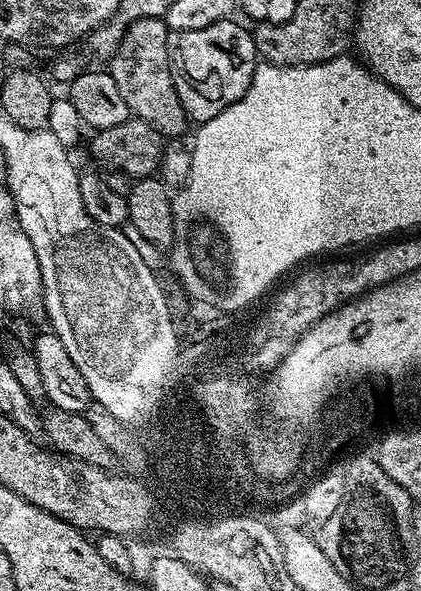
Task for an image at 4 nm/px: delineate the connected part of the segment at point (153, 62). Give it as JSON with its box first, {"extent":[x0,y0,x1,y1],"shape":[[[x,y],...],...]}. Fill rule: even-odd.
{"extent":[110,17,190,137],"shape":[[[146,17],[142,21],[134,21],[112,54],[110,70],[129,112],[135,118],[148,122],[163,137],[180,137],[176,135],[182,134],[190,126],[190,120],[174,89],[168,56],[169,38],[170,32],[163,18]]]}

